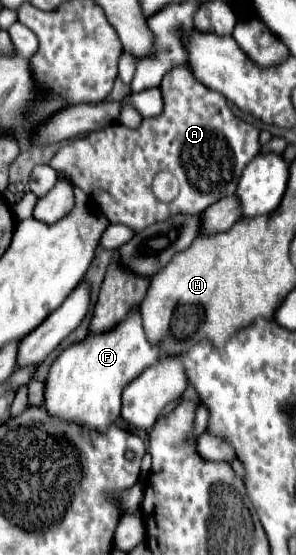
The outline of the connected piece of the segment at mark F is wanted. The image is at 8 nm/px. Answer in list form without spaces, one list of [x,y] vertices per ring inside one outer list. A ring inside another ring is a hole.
[[[135,305],[135,307],[131,307],[129,315],[119,325],[115,325],[111,331],[91,333],[83,341],[69,345],[57,357],[57,361],[53,363],[49,377],[45,381],[45,403],[43,403],[43,407],[47,409],[49,415],[55,415],[59,419],[67,419],[67,421],[77,423],[77,425],[89,425],[91,429],[105,431],[121,413],[121,393],[127,387],[127,383],[131,383],[131,379],[141,375],[141,371],[147,369],[149,365],[153,365],[159,357],[161,357],[161,347],[147,341],[143,325],[141,325],[139,305]]]

